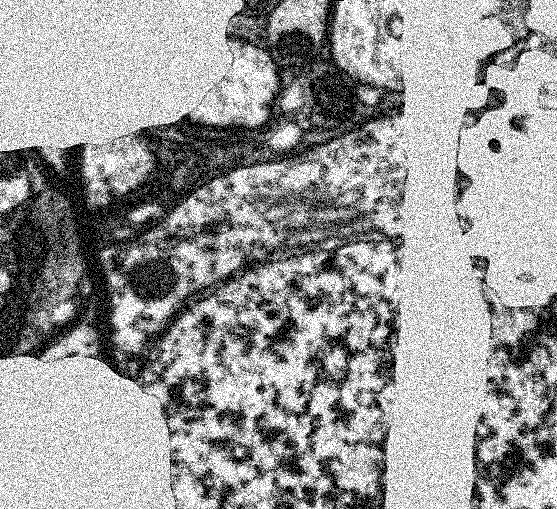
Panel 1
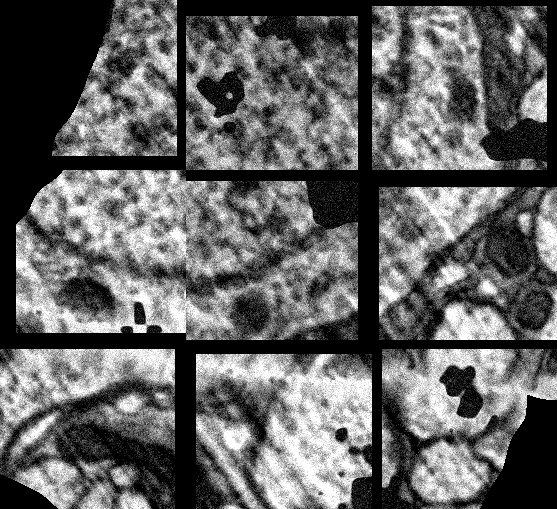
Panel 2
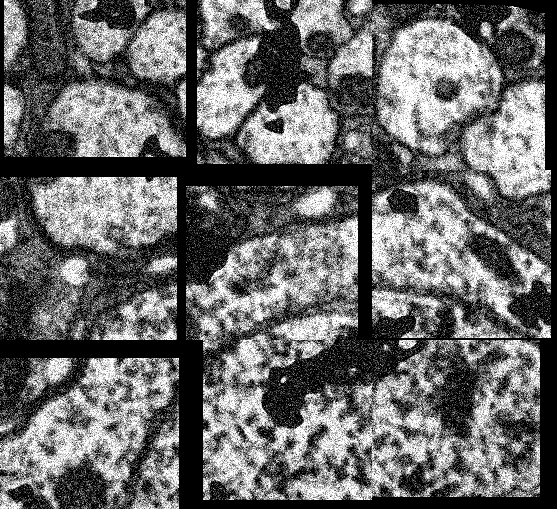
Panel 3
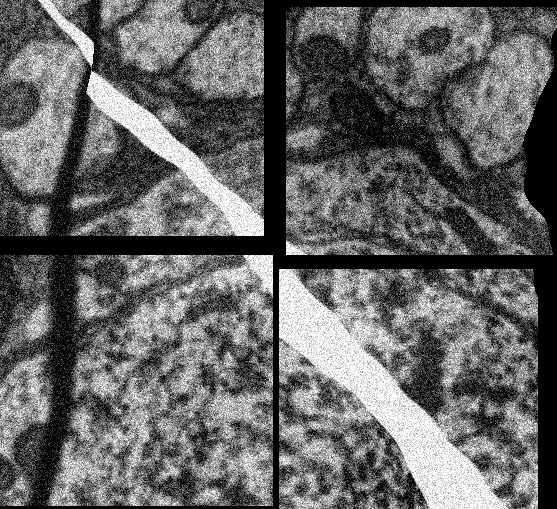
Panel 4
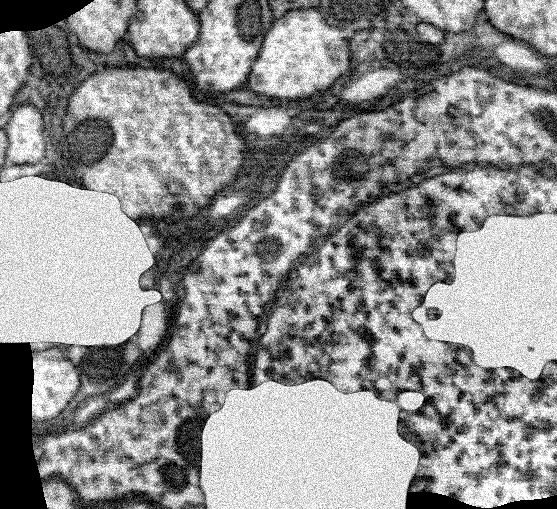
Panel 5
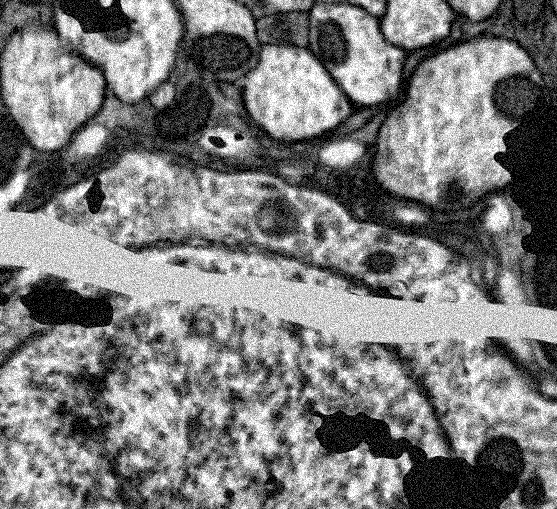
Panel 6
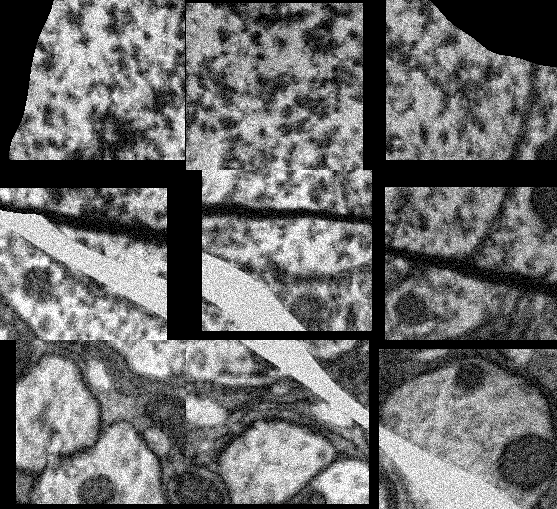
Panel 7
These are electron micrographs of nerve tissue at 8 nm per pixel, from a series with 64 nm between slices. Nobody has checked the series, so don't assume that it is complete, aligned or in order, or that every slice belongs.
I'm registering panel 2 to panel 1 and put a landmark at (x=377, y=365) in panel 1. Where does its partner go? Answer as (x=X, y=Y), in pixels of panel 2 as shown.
(x=269, y=83)

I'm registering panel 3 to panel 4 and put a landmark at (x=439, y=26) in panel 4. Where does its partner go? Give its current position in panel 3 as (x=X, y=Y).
(x=451, y=76)

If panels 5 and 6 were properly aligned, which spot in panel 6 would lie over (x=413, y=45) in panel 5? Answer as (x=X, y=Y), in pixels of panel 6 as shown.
(x=182, y=108)

